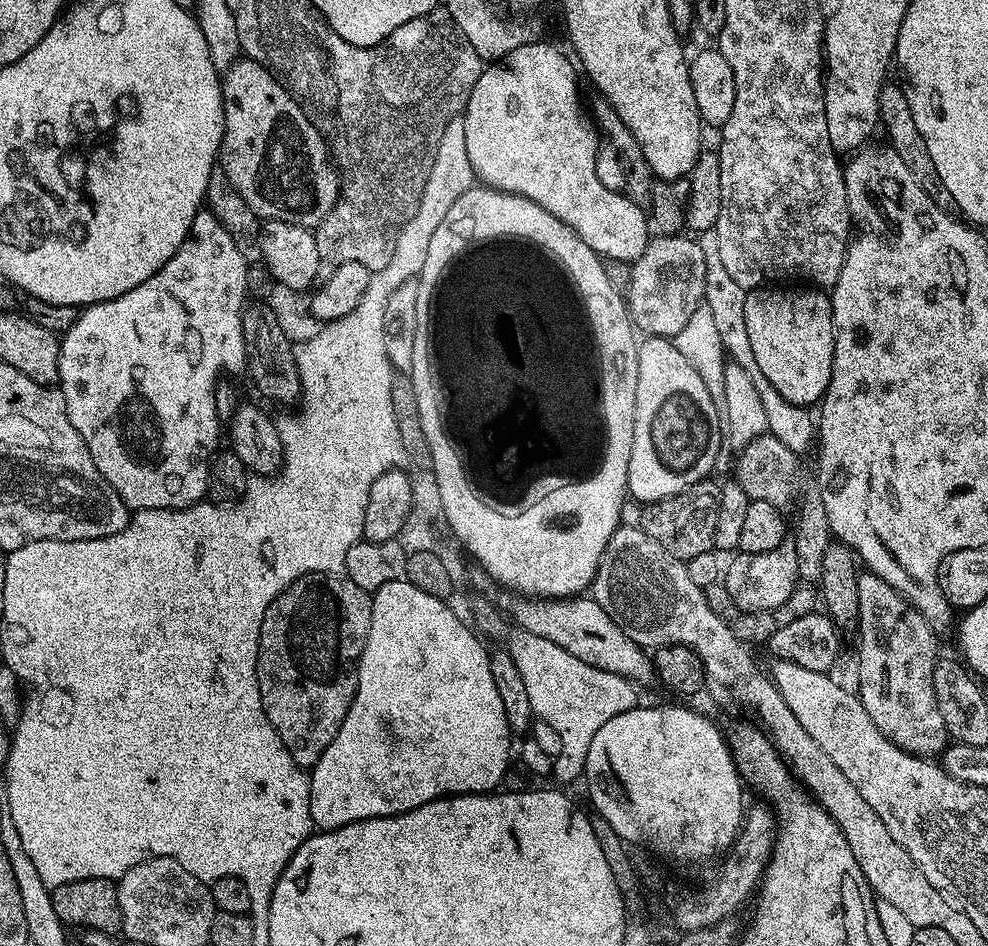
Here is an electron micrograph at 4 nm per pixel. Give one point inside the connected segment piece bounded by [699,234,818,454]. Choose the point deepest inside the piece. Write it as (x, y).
(791, 423)

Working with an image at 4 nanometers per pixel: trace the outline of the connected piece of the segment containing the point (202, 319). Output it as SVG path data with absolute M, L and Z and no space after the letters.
M202 210L194 218L192 230L182 242L182 246L156 273L142 286L134 286L126 294L101 304L87 305L80 317L68 330L60 336L60 357L58 358L58 385L66 402L66 414L70 418L70 426L82 434L82 442L86 442L86 450L90 450L90 458L94 458L94 466L114 486L114 490L127 504L129 509L142 508L189 508L192 504L201 503L208 496L208 475L212 458L218 451L220 436L222 440L222 423L215 416L214 394L217 381L221 379L220 371L236 372L245 367L243 344L243 314L248 299L248 268L250 261L238 254L238 246L234 246L234 238L218 222L216 215Z

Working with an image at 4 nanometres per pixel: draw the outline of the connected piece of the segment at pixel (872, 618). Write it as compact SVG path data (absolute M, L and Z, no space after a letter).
M864 570L858 578L858 633L860 632L860 665L856 668L856 676L860 679L858 695L862 706L866 706L866 714L870 714L870 722L882 730L882 734L890 742L894 742L904 752L913 756L936 758L943 753L950 743L946 726L942 722L942 714L938 710L938 702L934 694L934 666L938 659L936 653L937 633L922 618L920 611L908 603L908 600L890 582L878 578L873 572Z

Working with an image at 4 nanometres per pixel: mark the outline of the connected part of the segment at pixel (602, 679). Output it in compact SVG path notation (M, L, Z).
M568 654L568 660L524 660L522 683L530 697L532 715L535 719L547 722L562 737L562 754L552 761L552 776L555 783L572 784L583 777L586 754L590 742L602 726L618 714L637 707L633 681L625 680L618 674L598 670L578 658Z

